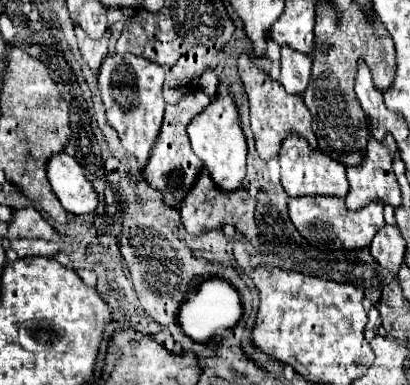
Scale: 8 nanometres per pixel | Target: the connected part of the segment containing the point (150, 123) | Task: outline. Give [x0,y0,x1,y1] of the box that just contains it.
[97,54,165,168]

